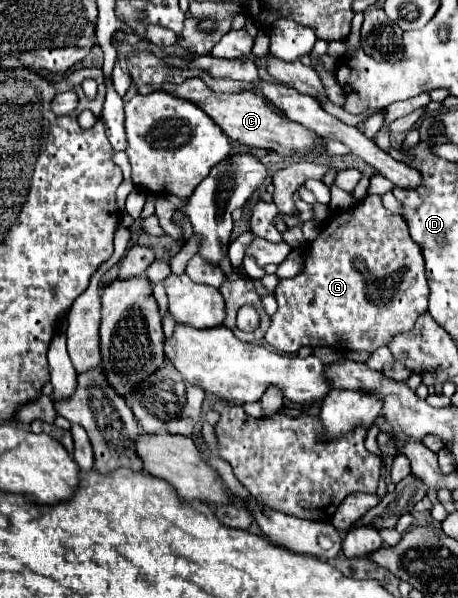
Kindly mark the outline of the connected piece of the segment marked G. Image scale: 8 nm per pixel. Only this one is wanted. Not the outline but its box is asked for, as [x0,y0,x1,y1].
[266,196,428,354]

